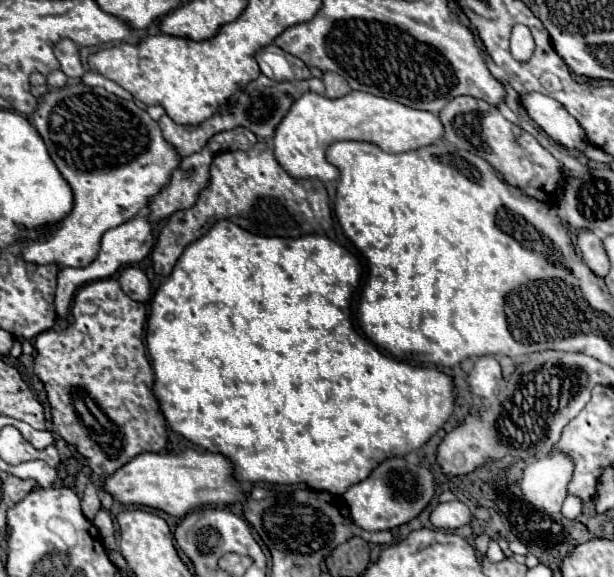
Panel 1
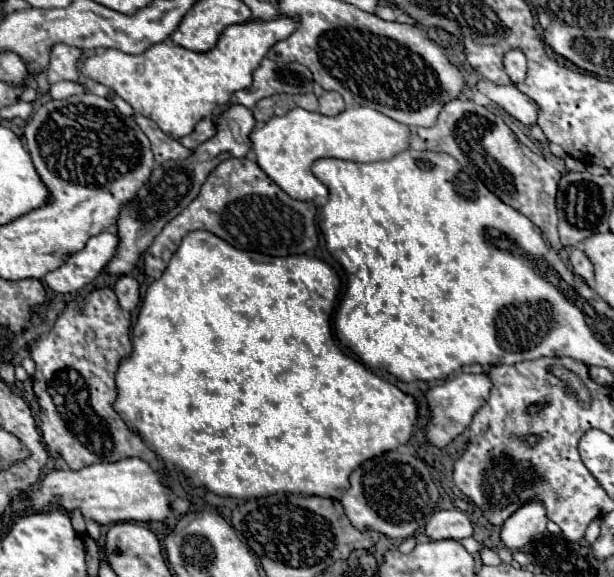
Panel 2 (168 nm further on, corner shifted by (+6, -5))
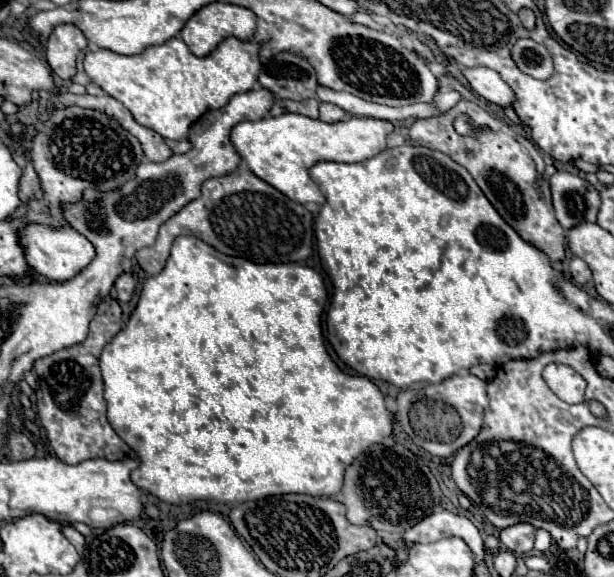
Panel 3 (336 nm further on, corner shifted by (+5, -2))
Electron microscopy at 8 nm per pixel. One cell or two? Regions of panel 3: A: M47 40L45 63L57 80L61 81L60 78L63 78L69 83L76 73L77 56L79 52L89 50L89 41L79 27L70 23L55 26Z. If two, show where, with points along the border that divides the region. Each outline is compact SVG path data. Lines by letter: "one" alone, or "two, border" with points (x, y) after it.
A: one

